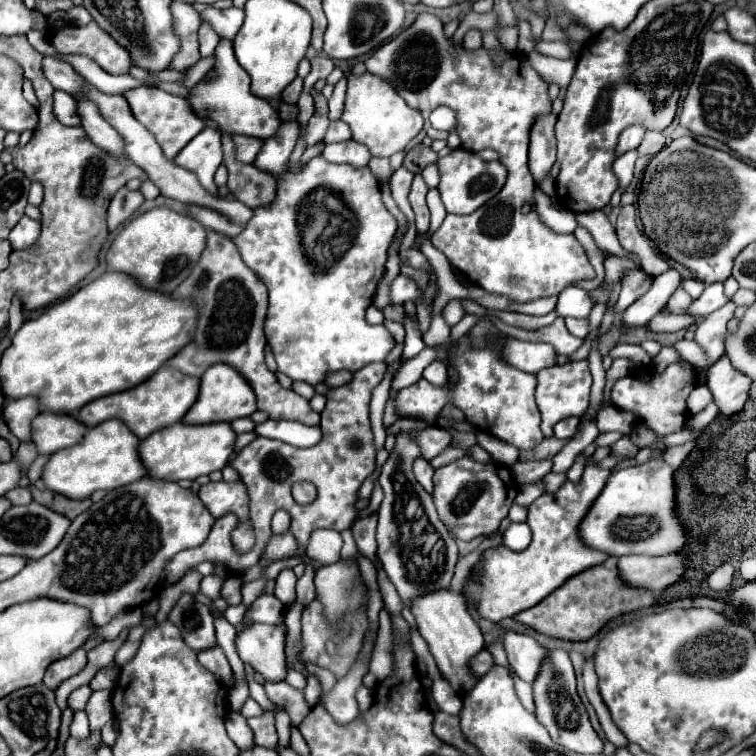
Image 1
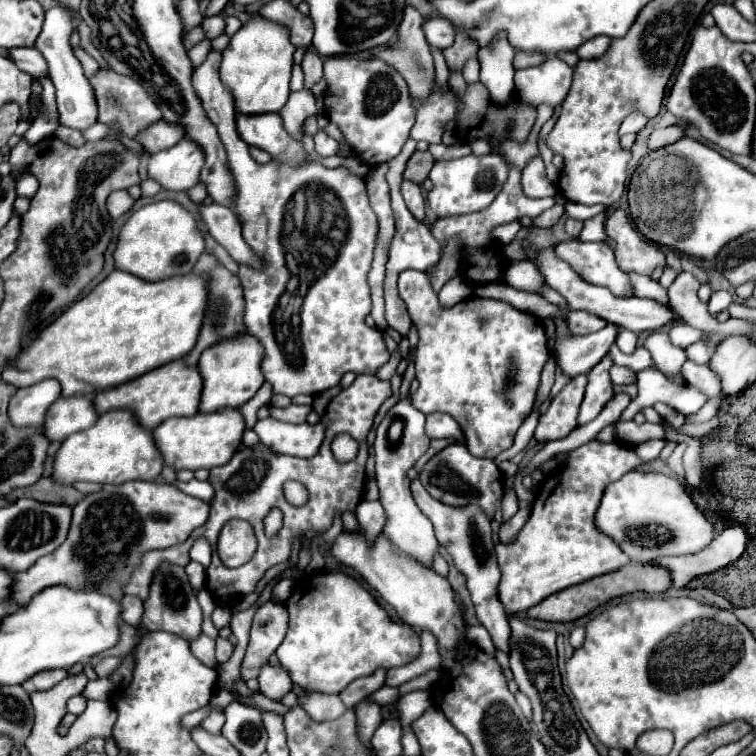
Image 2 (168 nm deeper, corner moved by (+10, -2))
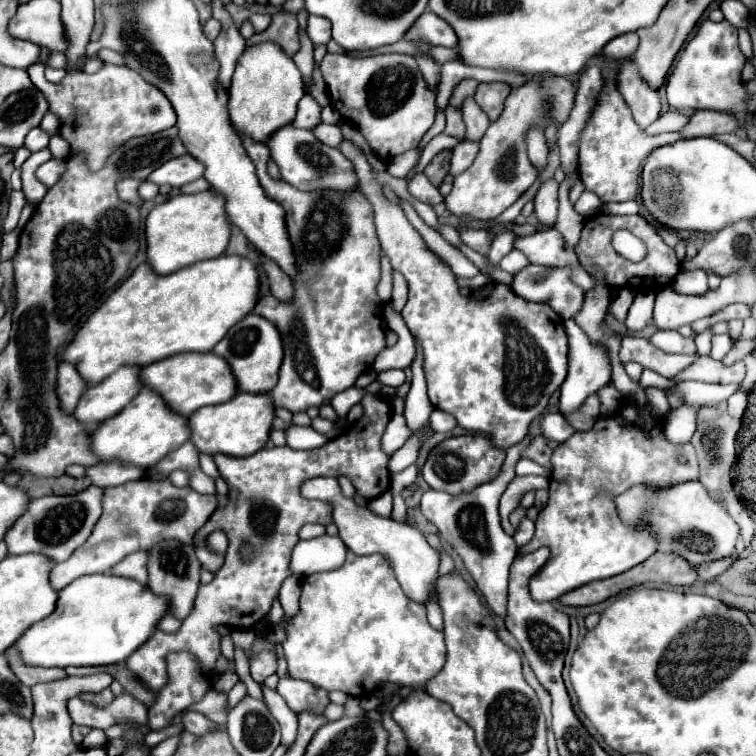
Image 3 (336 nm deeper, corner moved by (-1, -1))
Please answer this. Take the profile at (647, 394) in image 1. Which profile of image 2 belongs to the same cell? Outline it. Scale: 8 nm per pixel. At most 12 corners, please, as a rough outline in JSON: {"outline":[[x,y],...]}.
{"outline":[[663,331],[651,333],[651,357],[671,381],[683,383],[685,349],[675,347]]}

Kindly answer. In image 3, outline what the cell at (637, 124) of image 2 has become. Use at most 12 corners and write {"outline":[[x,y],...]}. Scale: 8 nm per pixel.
{"outline":[[630,60],[618,74],[618,90],[640,128],[660,116],[660,96]]}

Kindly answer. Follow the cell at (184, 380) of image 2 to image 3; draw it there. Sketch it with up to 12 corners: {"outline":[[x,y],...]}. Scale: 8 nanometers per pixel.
{"outline":[[176,354],[140,370],[166,406],[190,416],[236,394],[224,358]]}

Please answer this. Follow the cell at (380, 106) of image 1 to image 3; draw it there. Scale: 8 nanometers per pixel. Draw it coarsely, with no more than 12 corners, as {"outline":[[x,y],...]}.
{"outline":[[326,54],[336,112],[382,160],[416,148],[436,96],[408,54]]}

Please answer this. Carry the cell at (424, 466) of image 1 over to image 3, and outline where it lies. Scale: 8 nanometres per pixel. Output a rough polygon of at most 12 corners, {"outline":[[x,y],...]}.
{"outline":[[532,434],[498,478],[452,496],[422,494],[422,514],[458,552],[502,620],[518,546],[498,502]]}

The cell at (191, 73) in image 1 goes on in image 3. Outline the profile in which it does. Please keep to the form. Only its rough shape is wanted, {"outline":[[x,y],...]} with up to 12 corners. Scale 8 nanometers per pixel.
{"outline":[[253,14],[255,33],[261,33],[270,25],[268,14]]}

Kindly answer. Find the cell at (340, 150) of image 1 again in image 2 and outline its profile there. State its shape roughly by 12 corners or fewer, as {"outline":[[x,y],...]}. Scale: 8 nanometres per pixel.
{"outline":[[325,131],[313,135],[321,157],[337,155],[337,141]]}

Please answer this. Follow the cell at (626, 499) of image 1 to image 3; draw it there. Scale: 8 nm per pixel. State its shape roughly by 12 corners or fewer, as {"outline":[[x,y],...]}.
{"outline":[[698,480],[636,484],[628,528],[690,564],[734,554],[740,528]]}

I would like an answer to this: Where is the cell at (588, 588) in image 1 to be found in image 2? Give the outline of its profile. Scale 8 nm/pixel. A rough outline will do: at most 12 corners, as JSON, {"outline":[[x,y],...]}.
{"outline":[[655,563],[613,573],[549,595],[527,615],[575,621],[613,597],[639,589],[663,593],[671,575]]}

